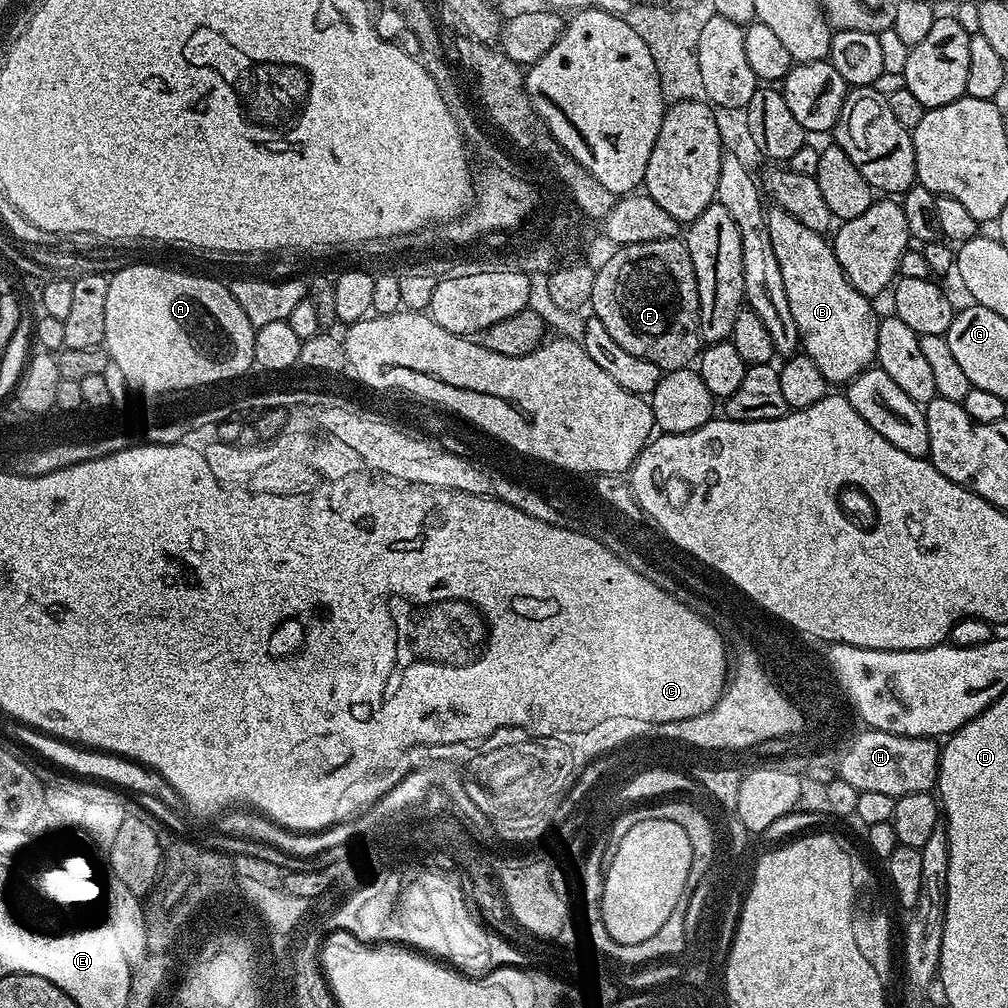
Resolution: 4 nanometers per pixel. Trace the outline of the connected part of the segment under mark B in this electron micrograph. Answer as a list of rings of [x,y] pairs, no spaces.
[[[772,206],[766,213],[771,245],[774,246],[775,257],[778,258],[779,269],[782,270],[786,299],[793,315],[794,326],[797,327],[799,347],[803,355],[809,356],[814,366],[822,370],[822,378],[826,378],[829,385],[846,386],[858,374],[873,367],[876,358],[880,320],[872,309],[873,301],[863,296],[846,278],[831,243],[821,233],[802,226],[802,222],[794,218],[794,214],[786,214],[786,210],[781,208]]]

